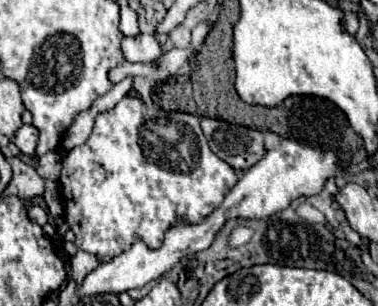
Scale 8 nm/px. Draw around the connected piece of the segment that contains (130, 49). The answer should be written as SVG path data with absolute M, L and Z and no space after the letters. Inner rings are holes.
M139 34L135 38L123 38L121 52L127 62L155 62L163 52L155 36Z

